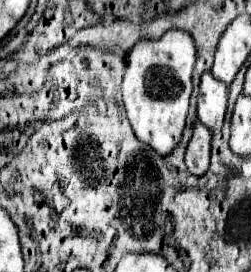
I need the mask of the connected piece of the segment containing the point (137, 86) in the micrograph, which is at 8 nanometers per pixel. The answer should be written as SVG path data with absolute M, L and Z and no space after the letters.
M169 30L161 40L139 40L127 56L123 78L123 104L133 132L155 154L167 156L181 142L189 98L193 92L195 44L187 30Z

